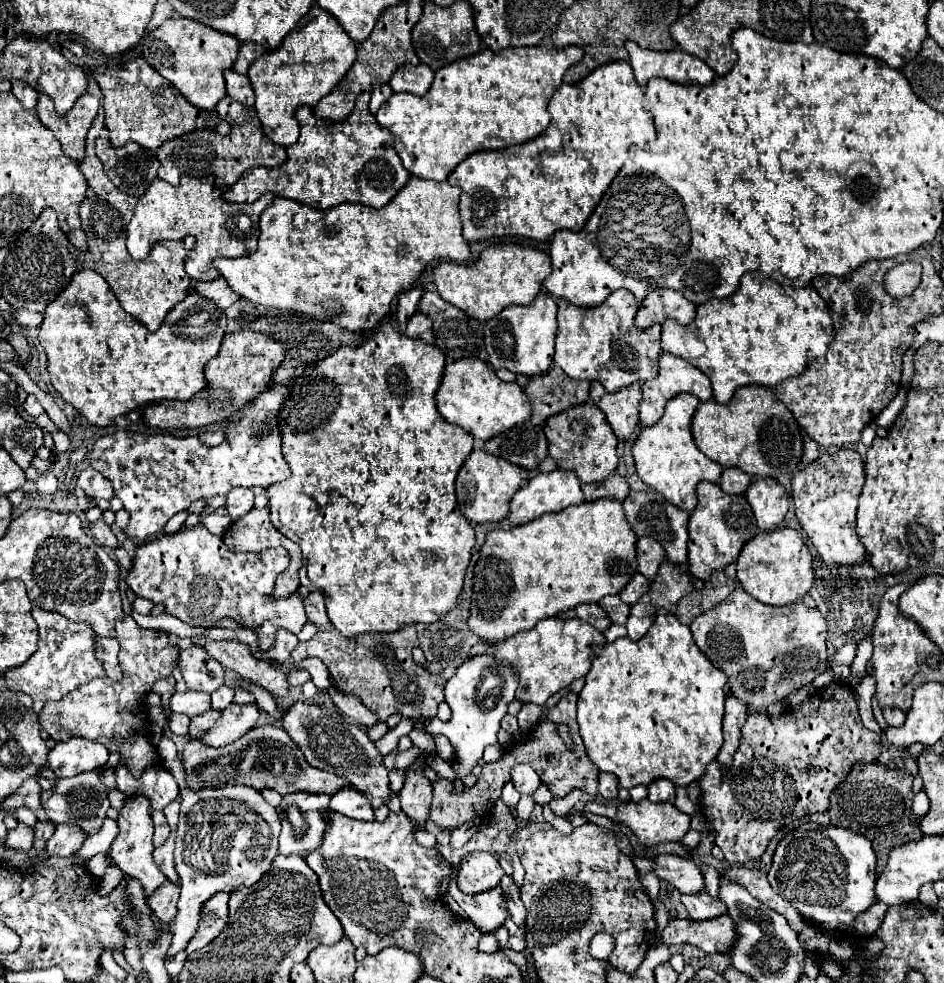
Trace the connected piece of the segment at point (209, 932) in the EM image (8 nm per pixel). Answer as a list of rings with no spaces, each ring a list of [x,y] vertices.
[[[218,892],[208,902],[204,902],[198,930],[192,936],[192,940],[188,942],[184,952],[192,954],[196,950],[204,948],[206,944],[210,944],[226,928],[226,924],[228,924],[228,894]]]

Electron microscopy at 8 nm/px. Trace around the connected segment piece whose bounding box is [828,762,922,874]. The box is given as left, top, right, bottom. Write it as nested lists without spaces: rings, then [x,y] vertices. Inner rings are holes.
[[[858,762],[858,764],[852,766],[852,772],[848,774],[848,778],[844,782],[840,782],[836,786],[836,790],[830,794],[828,814],[830,814],[832,824],[850,828],[852,832],[858,832],[858,834],[866,836],[872,842],[876,858],[878,858],[876,872],[880,874],[884,870],[888,854],[894,846],[900,846],[900,844],[922,838],[920,824],[912,820],[912,798],[914,798],[914,794],[912,794],[912,776],[906,770],[890,770],[888,766],[884,766],[880,762]]]

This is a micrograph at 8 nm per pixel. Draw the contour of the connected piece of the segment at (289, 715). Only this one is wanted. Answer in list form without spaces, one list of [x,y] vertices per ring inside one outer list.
[[[294,702],[282,716],[282,728],[292,738],[292,742],[304,752],[304,758],[310,766],[344,774],[348,782],[352,782],[360,792],[372,798],[388,798],[388,770],[382,764],[382,754],[376,750],[374,742],[366,736],[360,726],[350,726],[344,716],[334,710],[322,708],[318,704]]]

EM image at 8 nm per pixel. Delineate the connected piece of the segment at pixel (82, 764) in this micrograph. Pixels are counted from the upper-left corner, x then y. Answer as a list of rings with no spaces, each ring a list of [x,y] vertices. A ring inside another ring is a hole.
[[[70,738],[58,742],[48,754],[48,766],[58,778],[72,778],[82,772],[96,770],[108,762],[108,750],[100,742],[88,738]]]

